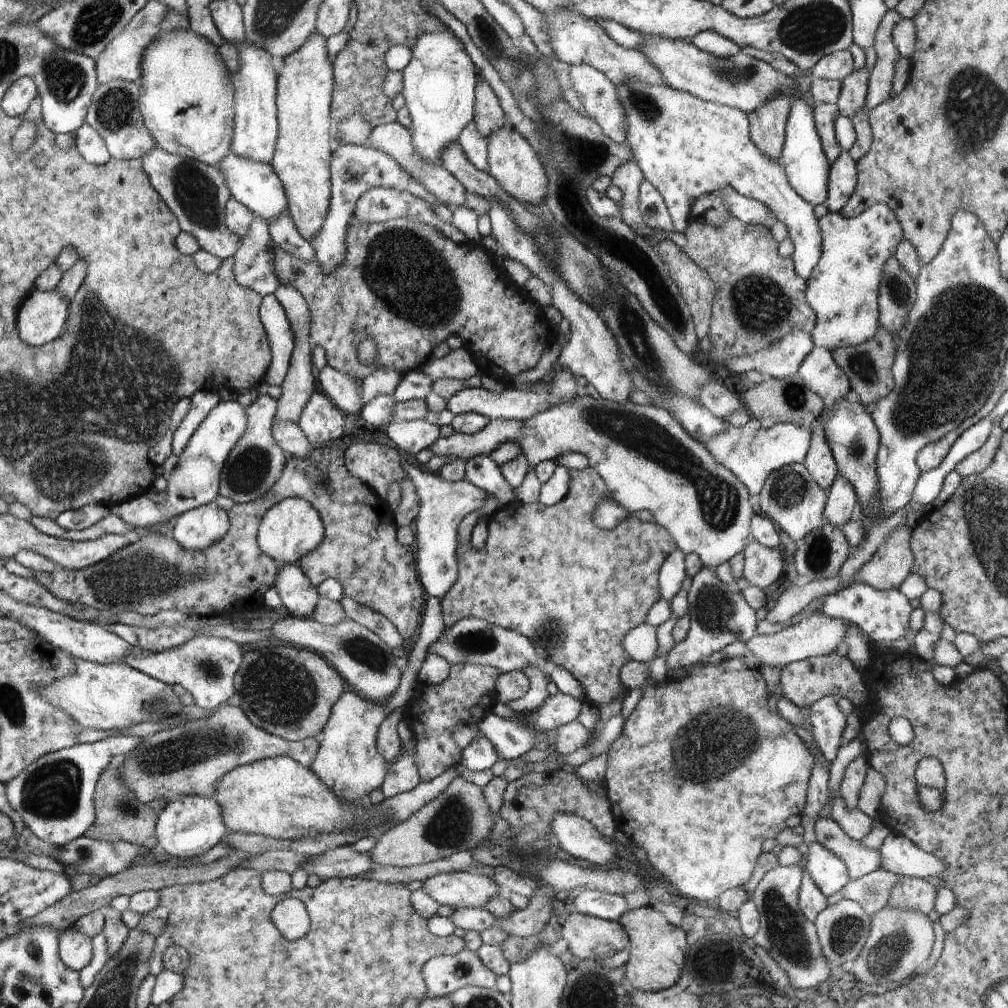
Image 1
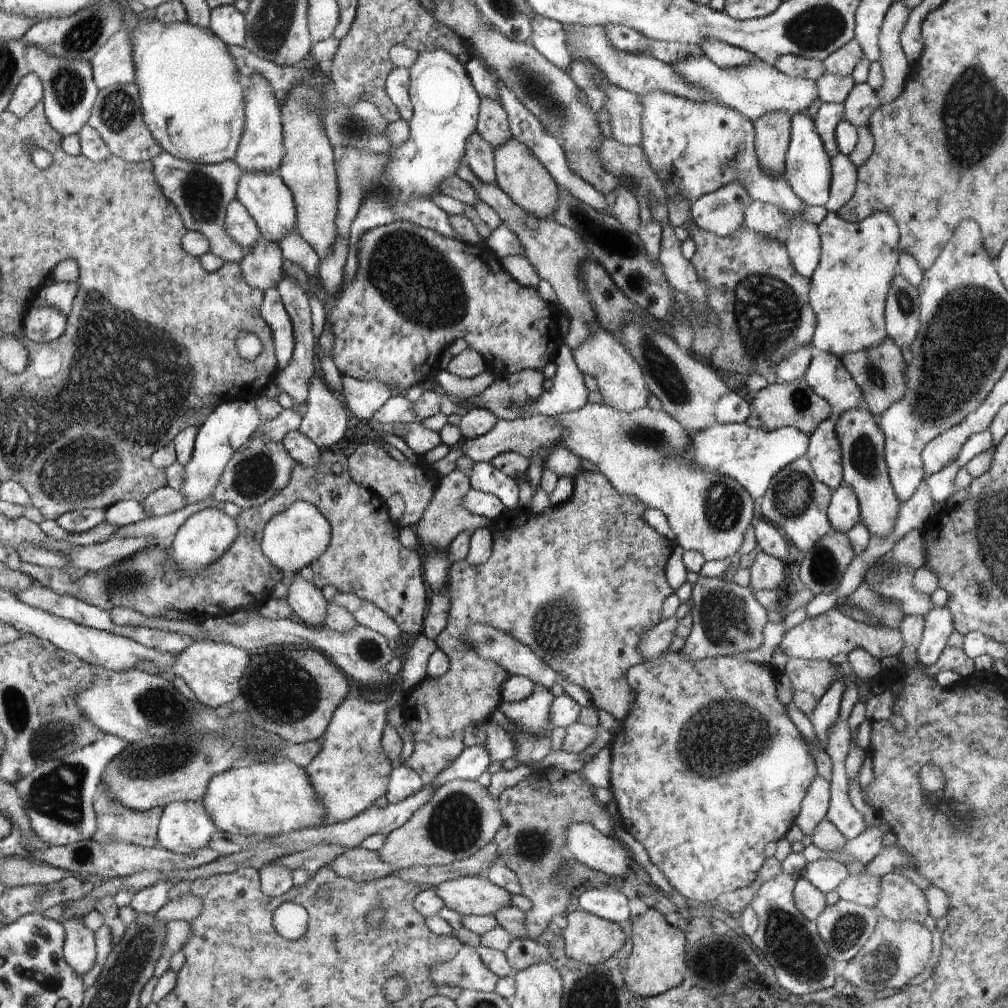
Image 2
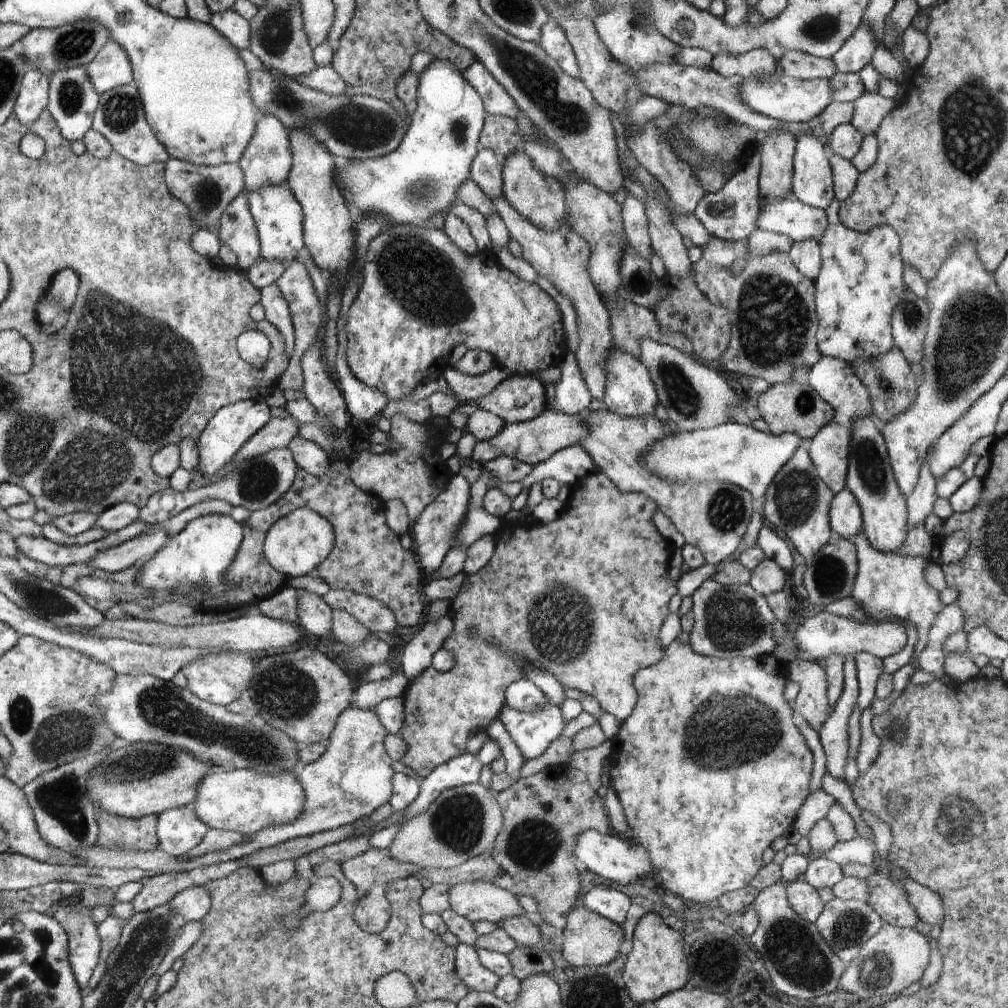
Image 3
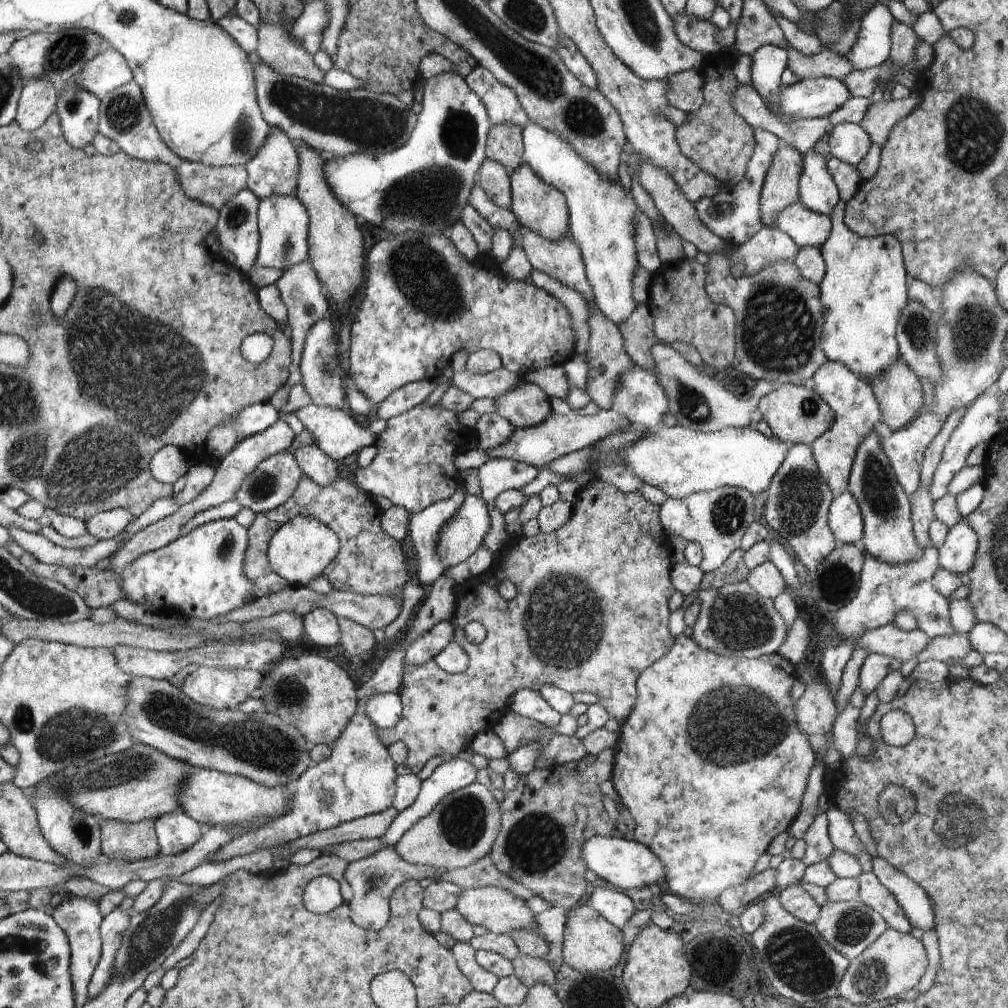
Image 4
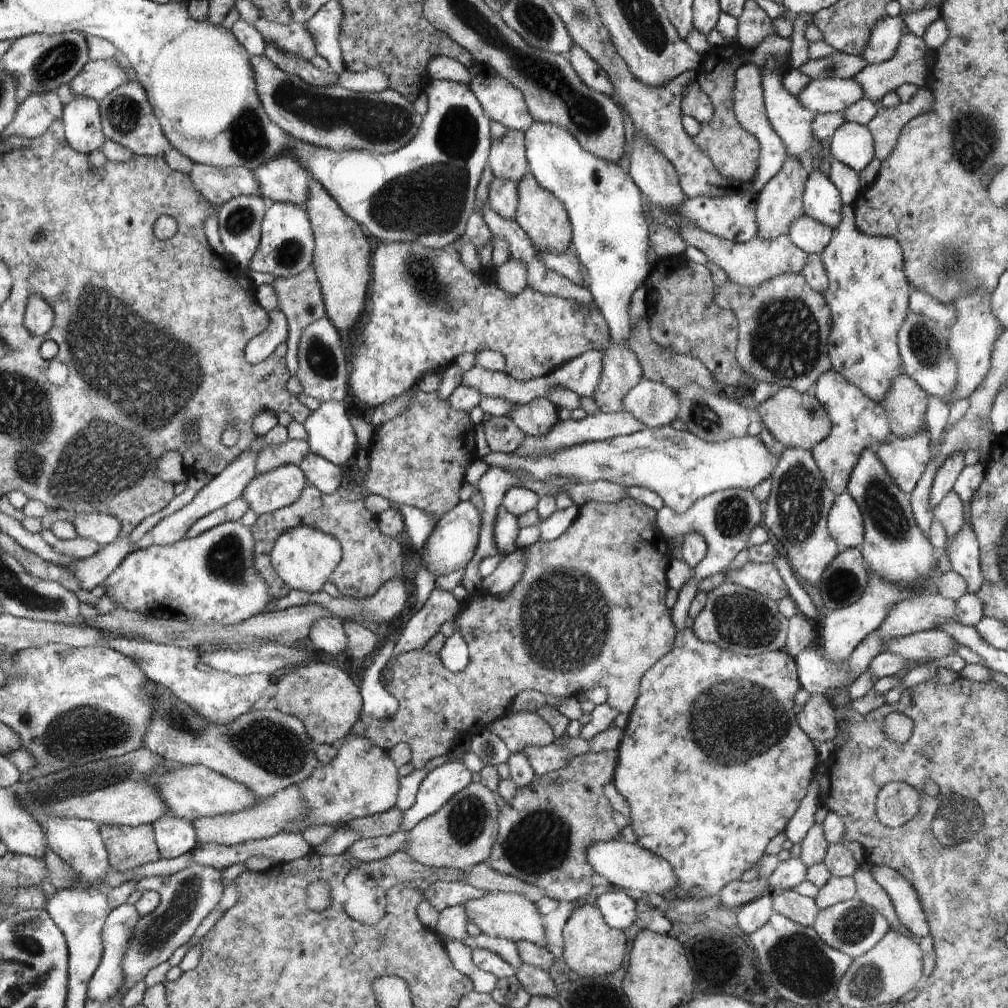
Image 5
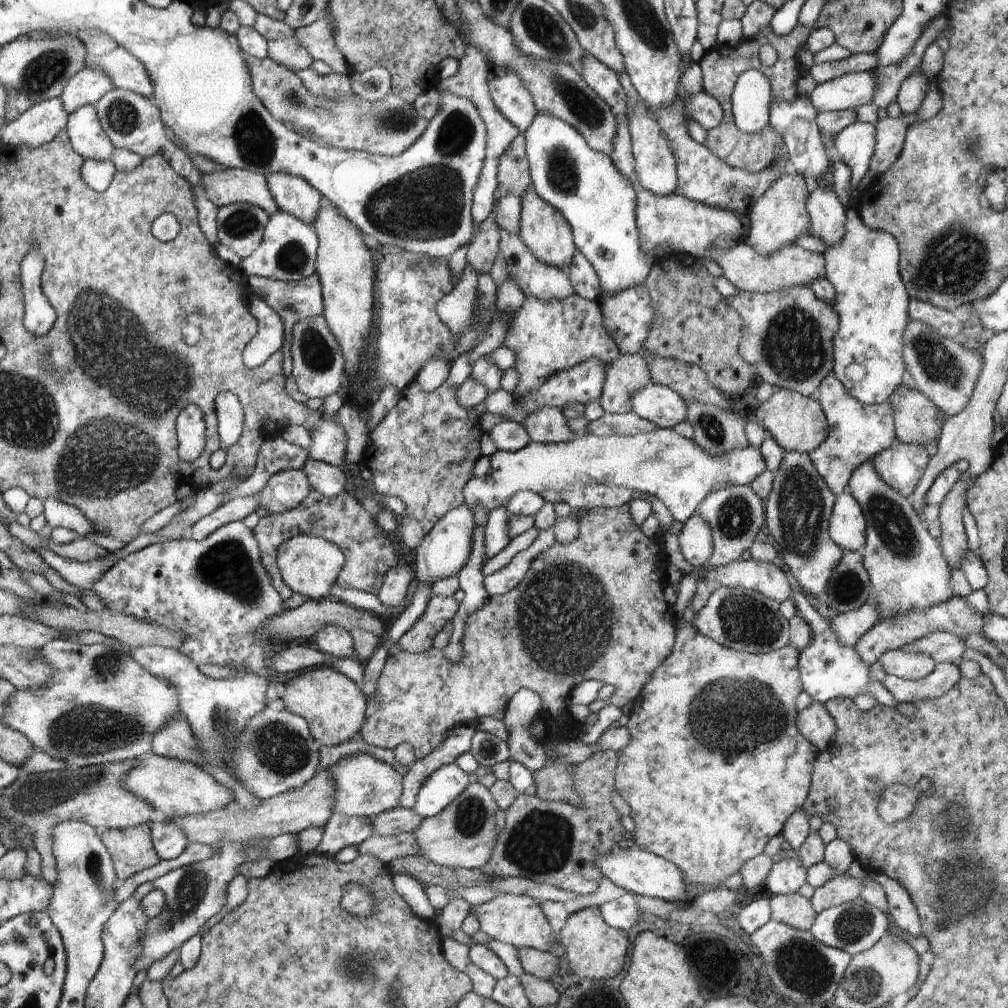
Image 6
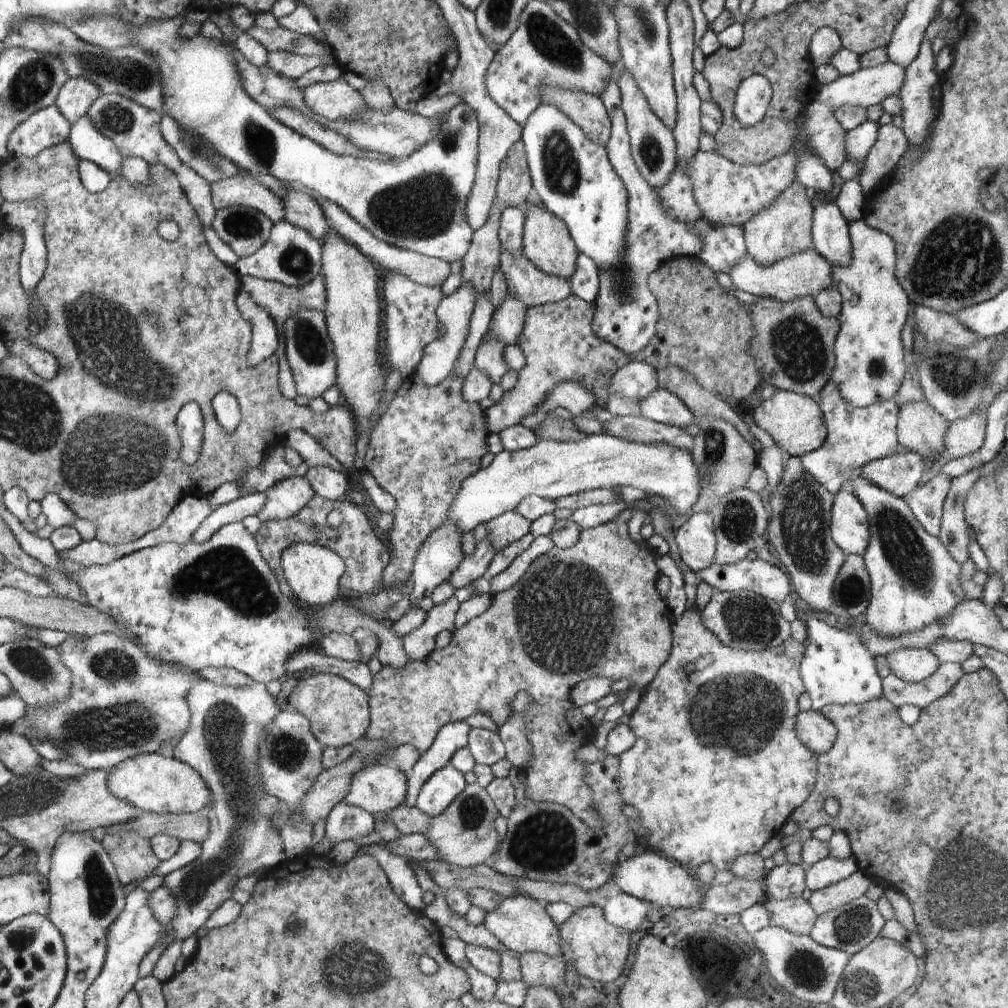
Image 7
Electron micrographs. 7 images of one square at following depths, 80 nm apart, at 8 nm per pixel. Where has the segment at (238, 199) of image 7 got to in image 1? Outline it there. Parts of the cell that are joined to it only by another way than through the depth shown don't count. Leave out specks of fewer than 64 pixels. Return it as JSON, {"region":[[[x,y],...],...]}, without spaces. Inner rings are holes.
{"region":[[[158,146],[140,160],[150,184],[176,215],[181,230],[194,236],[202,250],[223,261],[238,252],[241,238],[225,223],[225,206],[230,200],[231,192],[225,176],[216,165],[210,166],[196,159],[168,154]]]}

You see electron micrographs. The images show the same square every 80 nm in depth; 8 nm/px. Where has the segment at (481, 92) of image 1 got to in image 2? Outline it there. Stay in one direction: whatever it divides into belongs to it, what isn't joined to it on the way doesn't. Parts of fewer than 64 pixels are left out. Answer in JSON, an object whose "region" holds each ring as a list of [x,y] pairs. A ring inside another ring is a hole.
{"region":[[[481,99],[477,133],[494,149],[505,145],[512,137],[507,112],[498,101]]]}

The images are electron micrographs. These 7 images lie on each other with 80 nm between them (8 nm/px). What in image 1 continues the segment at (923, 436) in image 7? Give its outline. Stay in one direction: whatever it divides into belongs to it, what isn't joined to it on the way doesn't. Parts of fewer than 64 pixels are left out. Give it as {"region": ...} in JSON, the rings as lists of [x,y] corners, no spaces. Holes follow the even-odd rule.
{"region":[[[882,326],[876,331],[874,338],[864,343],[851,347],[840,347],[830,352],[833,361],[848,376],[852,393],[868,410],[871,410],[880,399],[890,394],[890,390],[895,385],[893,364],[897,357],[897,348],[892,335]]]}

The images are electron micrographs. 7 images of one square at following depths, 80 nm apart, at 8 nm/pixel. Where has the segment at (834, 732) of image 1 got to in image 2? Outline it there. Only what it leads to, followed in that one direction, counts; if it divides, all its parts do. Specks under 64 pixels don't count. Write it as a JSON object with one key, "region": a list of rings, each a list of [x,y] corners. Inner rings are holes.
{"region":[[[834,679],[831,682],[831,685],[828,687],[828,690],[824,693],[824,696],[820,698],[818,701],[818,704],[816,705],[816,708],[814,709],[814,712],[812,714],[809,714],[810,722],[812,722],[816,736],[818,736],[818,740],[824,745],[825,750],[825,742],[826,742],[826,733],[828,732],[828,729],[830,726],[832,726],[836,720],[838,720],[839,715],[839,708],[840,703],[843,697],[843,692],[845,689],[845,684],[840,679]]]}

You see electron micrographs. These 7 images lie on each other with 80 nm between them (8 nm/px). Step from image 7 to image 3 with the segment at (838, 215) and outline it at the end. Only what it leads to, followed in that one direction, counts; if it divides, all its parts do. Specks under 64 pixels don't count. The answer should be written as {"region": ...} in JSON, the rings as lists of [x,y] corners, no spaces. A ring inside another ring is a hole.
{"region":[[[810,131],[803,133],[796,139],[796,142],[797,147],[793,158],[793,181],[791,186],[793,198],[808,206],[825,211],[832,204],[832,201],[835,200],[831,166],[827,157],[829,150]]]}

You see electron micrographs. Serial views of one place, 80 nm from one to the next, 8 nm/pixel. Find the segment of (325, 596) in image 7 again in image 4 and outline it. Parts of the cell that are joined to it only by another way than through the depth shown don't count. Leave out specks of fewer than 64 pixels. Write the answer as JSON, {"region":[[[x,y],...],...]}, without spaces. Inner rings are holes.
{"region":[[[294,516],[291,522],[282,524],[268,542],[267,558],[272,570],[280,574],[291,586],[305,587],[310,580],[323,576],[324,568],[336,558],[340,550],[339,539],[326,524],[312,516]]]}

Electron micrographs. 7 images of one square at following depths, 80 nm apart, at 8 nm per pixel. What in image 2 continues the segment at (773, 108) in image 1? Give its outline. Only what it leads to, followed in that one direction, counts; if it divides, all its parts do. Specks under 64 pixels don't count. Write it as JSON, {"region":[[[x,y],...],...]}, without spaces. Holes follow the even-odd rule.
{"region":[[[770,113],[752,121],[758,164],[770,178],[785,178],[785,160],[791,144],[788,113]]]}

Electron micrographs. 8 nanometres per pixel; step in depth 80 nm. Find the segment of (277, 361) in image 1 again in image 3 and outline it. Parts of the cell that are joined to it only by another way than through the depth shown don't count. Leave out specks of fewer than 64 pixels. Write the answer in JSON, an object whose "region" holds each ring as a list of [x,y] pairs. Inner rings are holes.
{"region":[[[276,283],[264,287],[260,292],[261,299],[259,302],[264,307],[265,319],[271,322],[278,329],[278,332],[282,334],[285,353],[290,358],[295,345],[295,334],[289,306]]]}

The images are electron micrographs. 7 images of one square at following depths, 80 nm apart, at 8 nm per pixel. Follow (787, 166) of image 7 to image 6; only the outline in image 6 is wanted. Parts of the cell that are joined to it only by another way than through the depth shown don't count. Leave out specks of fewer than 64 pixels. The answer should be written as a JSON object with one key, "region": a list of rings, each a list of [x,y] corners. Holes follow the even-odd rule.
{"region":[[[692,64],[691,68],[681,76],[677,88],[677,100],[672,107],[662,111],[652,111],[647,106],[649,114],[660,124],[662,131],[671,143],[672,153],[677,161],[678,185],[676,194],[683,195],[690,201],[704,204],[706,207],[746,215],[750,213],[756,202],[785,174],[780,169],[766,168],[758,173],[748,173],[722,162],[705,145],[697,144],[688,134],[684,125],[686,120],[681,114],[681,96],[684,93],[696,95],[704,92],[703,75],[699,65]]]}

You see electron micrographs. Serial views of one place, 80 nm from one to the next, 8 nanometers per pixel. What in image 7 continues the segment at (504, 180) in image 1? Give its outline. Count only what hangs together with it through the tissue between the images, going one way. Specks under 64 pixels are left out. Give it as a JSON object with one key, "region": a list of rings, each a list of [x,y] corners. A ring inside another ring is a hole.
{"region":[[[534,197],[529,199],[522,208],[524,209],[522,246],[524,254],[530,258],[536,268],[544,270],[546,274],[560,276],[560,278],[566,278],[566,281],[570,281],[576,270],[576,261],[580,253],[575,247],[574,240],[570,237],[568,228],[560,218],[549,212]]]}

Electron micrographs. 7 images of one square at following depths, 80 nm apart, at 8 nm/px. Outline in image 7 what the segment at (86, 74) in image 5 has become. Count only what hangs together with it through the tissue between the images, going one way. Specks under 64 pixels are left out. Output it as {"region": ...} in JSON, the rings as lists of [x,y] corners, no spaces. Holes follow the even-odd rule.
{"region":[[[70,78],[60,90],[56,102],[58,110],[72,125],[88,113],[90,106],[102,95],[100,88],[88,78]]]}

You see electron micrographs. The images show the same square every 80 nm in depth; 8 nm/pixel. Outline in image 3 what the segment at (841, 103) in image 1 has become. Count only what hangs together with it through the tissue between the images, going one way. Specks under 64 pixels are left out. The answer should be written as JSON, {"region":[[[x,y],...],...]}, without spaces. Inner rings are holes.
{"region":[[[865,90],[865,93],[857,101],[854,101],[855,113],[850,123],[863,135],[875,135],[882,119],[905,100],[904,97],[898,102],[880,94],[870,94]]]}

